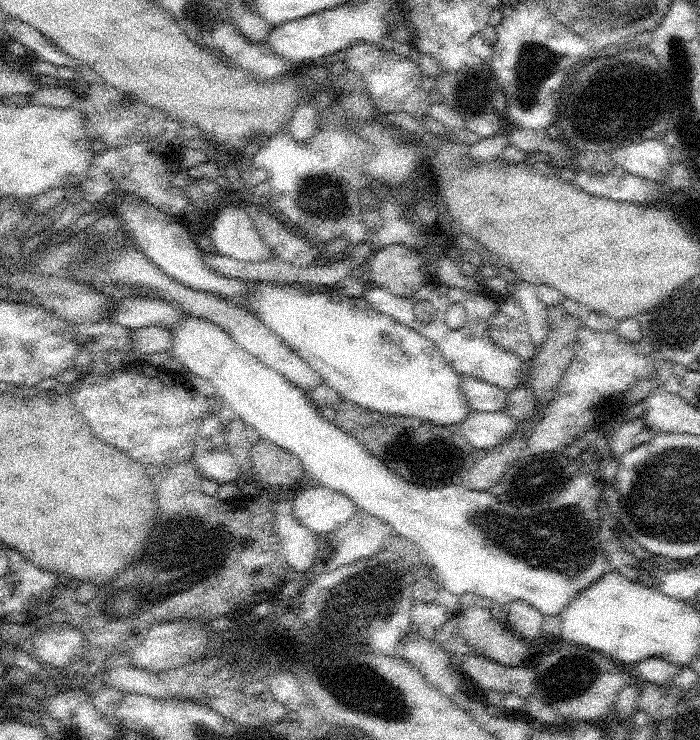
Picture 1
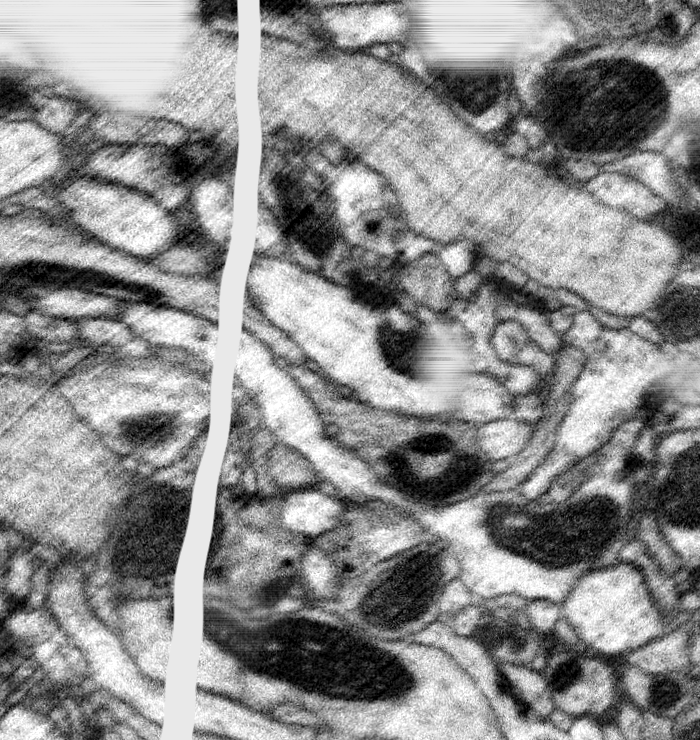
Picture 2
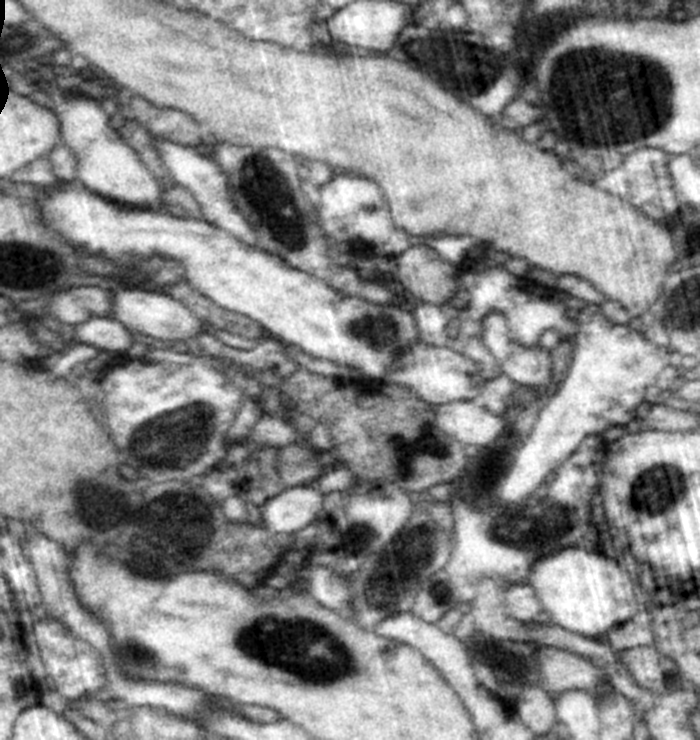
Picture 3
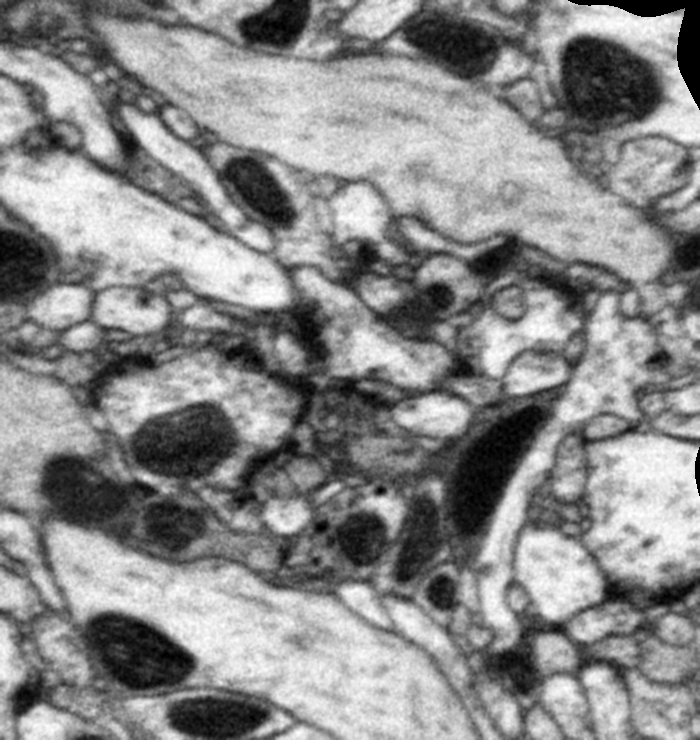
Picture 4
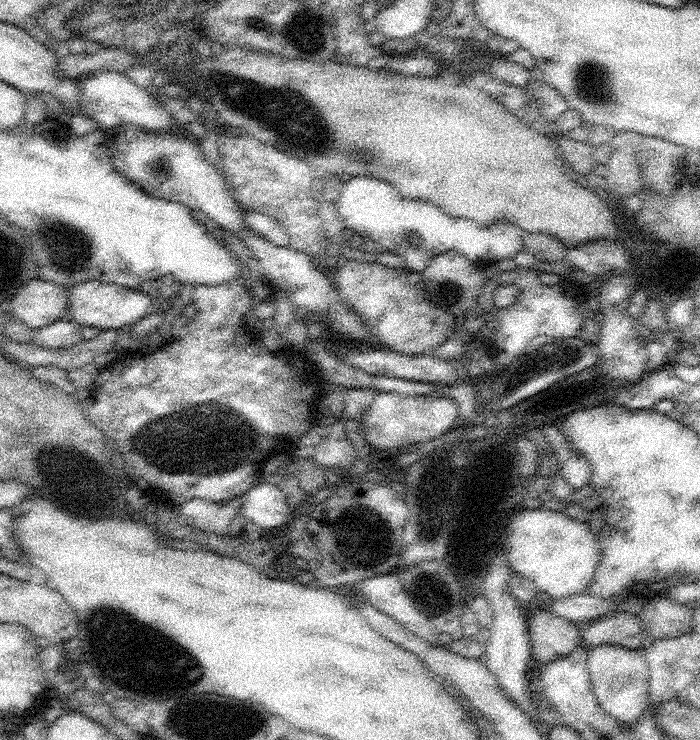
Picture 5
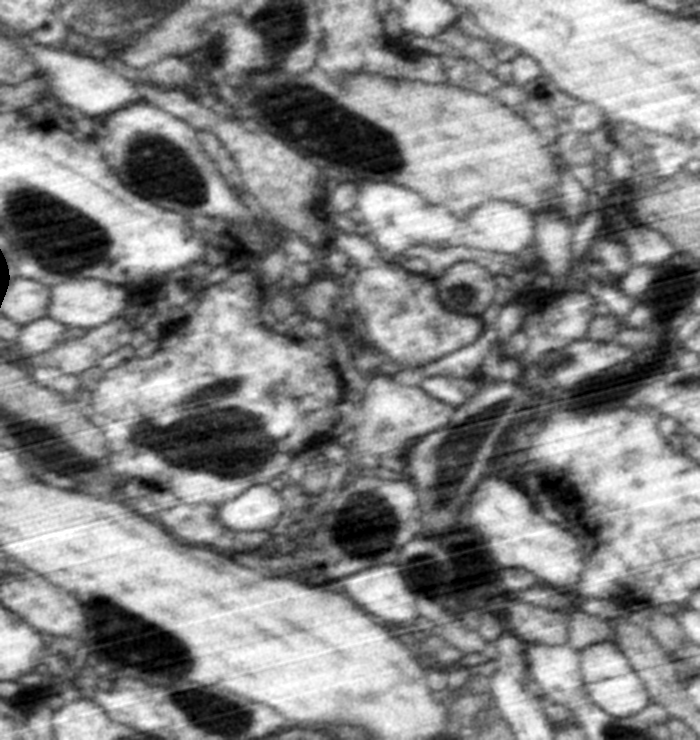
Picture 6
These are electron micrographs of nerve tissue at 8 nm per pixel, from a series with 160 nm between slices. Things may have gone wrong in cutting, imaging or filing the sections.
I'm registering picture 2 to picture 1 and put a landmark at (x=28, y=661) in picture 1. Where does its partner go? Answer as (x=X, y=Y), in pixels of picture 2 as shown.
(x=19, y=658)

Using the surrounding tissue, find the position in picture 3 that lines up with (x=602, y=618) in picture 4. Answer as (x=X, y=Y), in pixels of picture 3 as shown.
(x=609, y=620)

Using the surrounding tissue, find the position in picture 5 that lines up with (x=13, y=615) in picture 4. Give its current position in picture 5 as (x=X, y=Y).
(x=25, y=629)

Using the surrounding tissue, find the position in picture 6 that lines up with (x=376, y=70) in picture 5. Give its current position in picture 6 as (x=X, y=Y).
(x=377, y=70)

